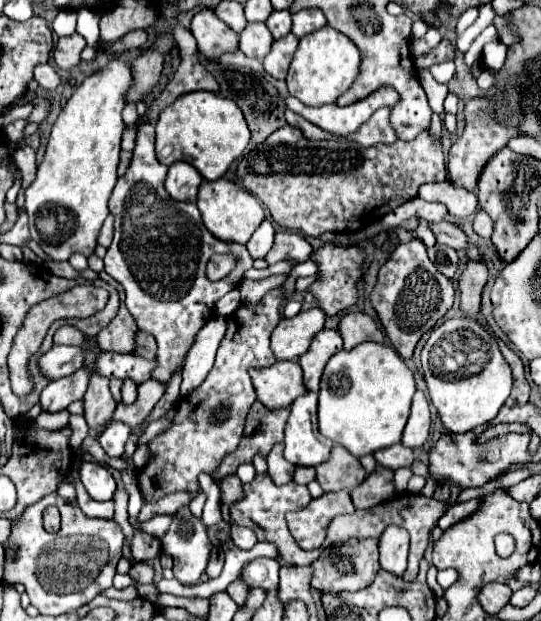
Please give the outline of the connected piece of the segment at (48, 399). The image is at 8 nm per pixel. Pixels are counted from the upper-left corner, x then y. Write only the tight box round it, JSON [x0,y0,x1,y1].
[40,369,90,413]

